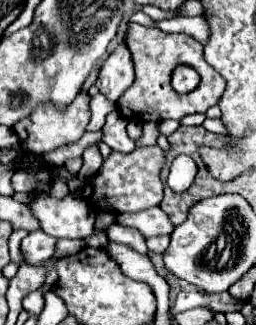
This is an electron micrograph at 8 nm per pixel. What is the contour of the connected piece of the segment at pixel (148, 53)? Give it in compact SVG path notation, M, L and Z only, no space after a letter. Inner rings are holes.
M159 30L147 32L147 34L139 32L139 34L143 38L127 36L127 46L131 50L133 64L135 64L135 82L129 90L125 90L125 94L117 102L119 112L127 120L133 120L133 122L161 122L167 118L181 120L187 114L207 112L209 106L215 106L219 102L219 98L225 90L225 80L215 68L211 68L205 62L203 46L199 46L199 42L195 38L191 38L187 34L169 36L169 34L163 34ZM179 64L189 64L201 76L199 86L189 94L179 94L171 86L171 72Z

